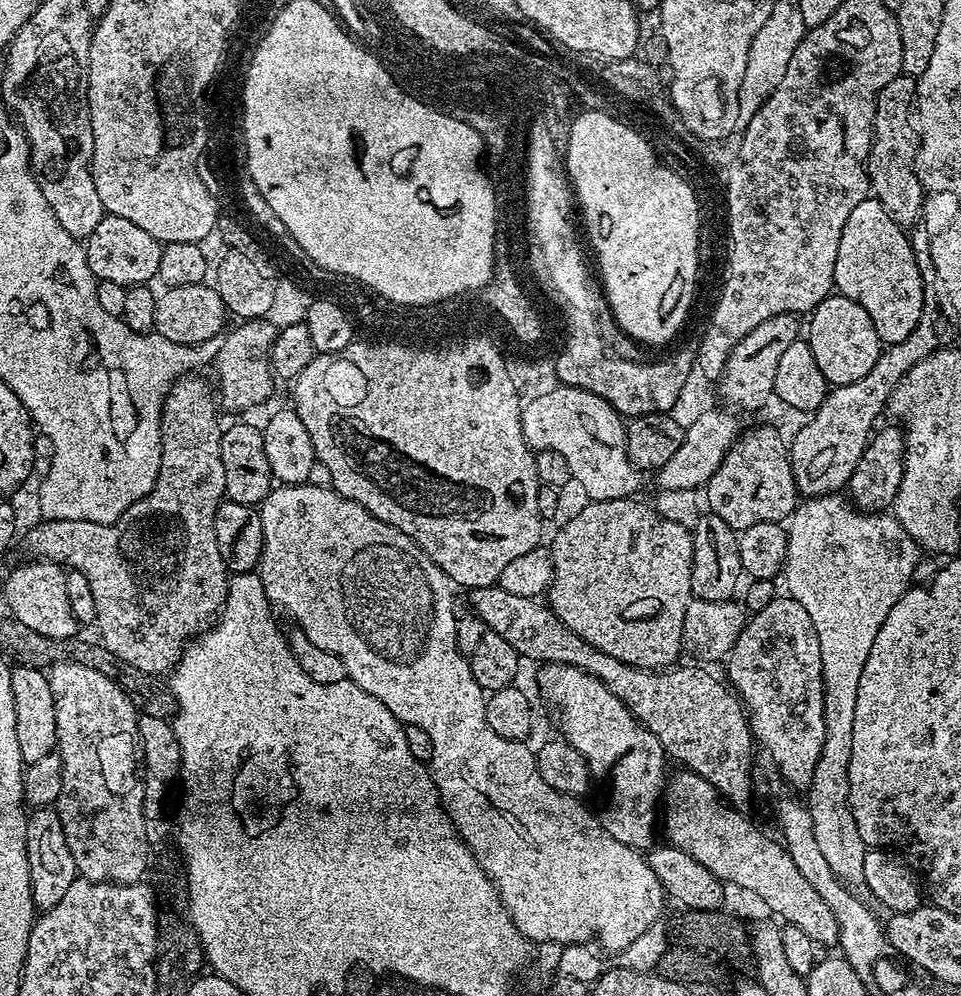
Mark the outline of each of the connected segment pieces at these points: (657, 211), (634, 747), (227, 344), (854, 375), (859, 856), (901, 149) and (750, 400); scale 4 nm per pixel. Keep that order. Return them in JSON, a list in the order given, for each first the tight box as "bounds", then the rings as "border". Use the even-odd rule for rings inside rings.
[{"bounds":[563,116,697,346],"border":[[[583,116],[574,126],[568,126],[563,163],[578,205],[578,216],[580,212],[584,219],[588,244],[596,251],[599,283],[618,326],[640,346],[674,339],[685,327],[680,316],[686,316],[684,304],[688,304],[692,293],[692,268],[696,268],[697,256],[692,252],[696,248],[696,204],[692,204],[692,192],[676,176],[660,172],[656,160],[648,156],[648,148],[628,128],[612,124],[608,116]]]},{"bounds":[536,664,666,850],"border":[[[546,664],[539,669],[536,676],[536,684],[544,691],[546,699],[552,703],[556,711],[556,720],[560,723],[559,735],[582,758],[586,758],[589,766],[596,764],[616,764],[612,768],[612,785],[608,788],[608,801],[604,804],[604,813],[599,813],[598,819],[610,834],[610,838],[618,838],[626,846],[637,850],[648,850],[653,847],[652,835],[658,832],[658,805],[666,791],[666,775],[664,776],[664,764],[666,757],[664,747],[646,730],[644,725],[632,715],[614,694],[610,694],[607,686],[597,676],[591,676],[589,672],[583,672],[581,668],[575,668],[569,664]]]},{"bounds":[214,319,278,408],"border":[[[271,319],[246,320],[237,323],[237,328],[228,337],[220,340],[220,349],[214,361],[216,376],[220,379],[218,396],[223,407],[252,408],[260,404],[272,392],[272,347],[278,331]]]},{"bounds":[806,294,882,386],"border":[[[839,294],[828,296],[812,309],[806,320],[806,339],[818,362],[818,370],[822,370],[832,386],[858,382],[865,374],[870,374],[882,351],[878,330],[874,330],[870,314],[866,314],[858,302]]]},{"bounds":[782,494,921,901],"border":[[[829,494],[826,496],[814,496],[805,499],[792,513],[786,524],[788,534],[788,553],[784,559],[784,571],[782,580],[788,583],[786,588],[787,595],[797,600],[806,609],[806,614],[810,614],[810,622],[814,622],[814,634],[818,634],[818,650],[822,654],[822,678],[824,679],[824,717],[826,718],[826,742],[822,746],[822,754],[814,766],[812,780],[806,789],[806,805],[813,819],[814,837],[818,842],[819,849],[822,850],[823,857],[826,858],[827,865],[833,870],[837,878],[851,891],[858,899],[867,901],[869,899],[868,886],[865,877],[865,859],[869,851],[867,844],[862,842],[862,834],[858,834],[858,826],[854,826],[854,814],[850,810],[850,746],[854,738],[854,706],[858,706],[858,681],[862,678],[862,669],[866,667],[866,657],[870,655],[870,646],[874,646],[874,638],[878,630],[882,630],[882,622],[886,622],[886,614],[894,610],[894,606],[906,594],[909,588],[913,587],[914,580],[912,575],[916,572],[916,567],[920,564],[921,549],[904,533],[904,527],[896,521],[891,514],[869,514],[861,512],[859,508],[853,507],[843,495]]]},{"bounds":[866,74,924,230],"border":[[[903,74],[882,86],[876,99],[876,113],[872,115],[872,145],[866,165],[871,195],[905,230],[911,229],[916,219],[921,219],[924,210],[924,188],[914,167],[918,132],[910,113],[914,108],[915,95],[916,80]]]},{"bounds":[718,312,802,412],"border":[[[787,312],[766,318],[734,350],[728,355],[728,361],[724,367],[724,375],[718,381],[720,387],[720,396],[725,400],[725,405],[733,409],[745,408],[752,412],[755,408],[760,408],[769,399],[774,396],[774,374],[778,374],[778,362],[782,359],[782,353],[794,343],[801,339],[802,320],[799,315]]]}]

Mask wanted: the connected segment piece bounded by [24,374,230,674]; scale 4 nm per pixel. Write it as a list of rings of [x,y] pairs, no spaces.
[[[200,374],[175,380],[160,415],[162,458],[150,494],[130,505],[113,524],[41,519],[40,524],[34,525],[24,536],[29,557],[63,562],[90,582],[96,611],[94,624],[100,627],[99,643],[110,650],[110,654],[145,674],[171,673],[184,649],[216,623],[226,602],[230,573],[222,562],[222,554],[218,554],[218,542],[214,538],[214,514],[225,499],[226,490],[219,411],[213,385],[211,388]]]

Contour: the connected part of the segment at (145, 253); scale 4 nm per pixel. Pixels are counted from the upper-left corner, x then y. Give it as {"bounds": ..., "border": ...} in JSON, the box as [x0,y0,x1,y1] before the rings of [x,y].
{"bounds":[84,214,163,288],"border":[[[105,214],[87,236],[84,245],[87,265],[99,281],[108,280],[129,288],[145,285],[159,275],[163,245],[126,218]]]}

